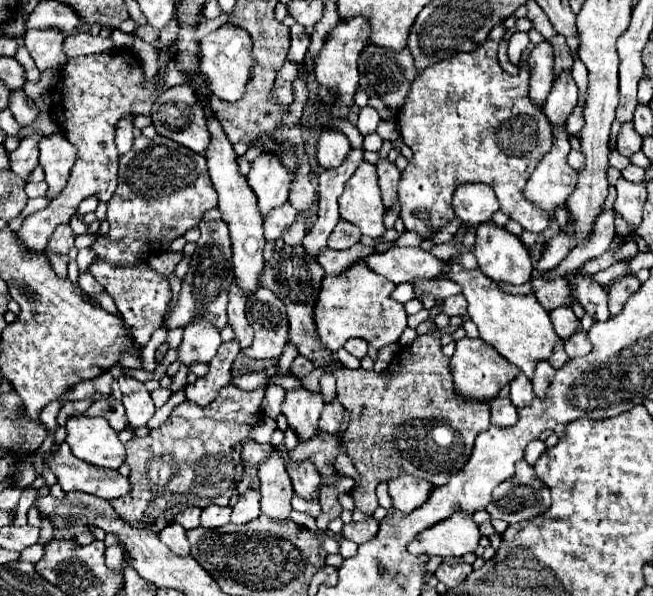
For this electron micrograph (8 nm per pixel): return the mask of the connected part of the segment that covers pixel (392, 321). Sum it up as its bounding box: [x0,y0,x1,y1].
[314,258,406,352]

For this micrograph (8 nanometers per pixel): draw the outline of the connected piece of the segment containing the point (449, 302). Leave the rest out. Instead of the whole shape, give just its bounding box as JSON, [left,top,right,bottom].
[442,294,466,316]

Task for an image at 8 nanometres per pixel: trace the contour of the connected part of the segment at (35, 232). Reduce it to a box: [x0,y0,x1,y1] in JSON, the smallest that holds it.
[18,50,190,250]

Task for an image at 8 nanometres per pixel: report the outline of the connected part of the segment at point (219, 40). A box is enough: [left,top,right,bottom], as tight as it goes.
[198,26,252,102]

